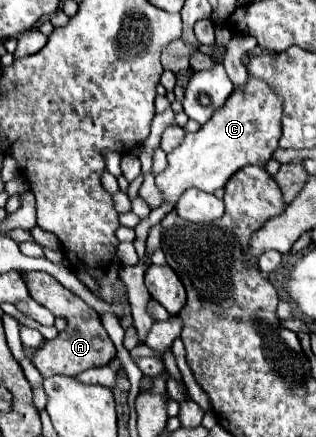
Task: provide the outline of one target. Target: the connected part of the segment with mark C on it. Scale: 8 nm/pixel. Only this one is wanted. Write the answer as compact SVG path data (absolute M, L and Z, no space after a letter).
M251 78L243 90L235 90L225 106L201 126L199 132L187 134L185 140L167 154L167 168L155 176L155 184L163 194L163 202L177 204L179 196L189 188L215 192L243 166L265 166L279 148L281 138L281 98L263 80Z

